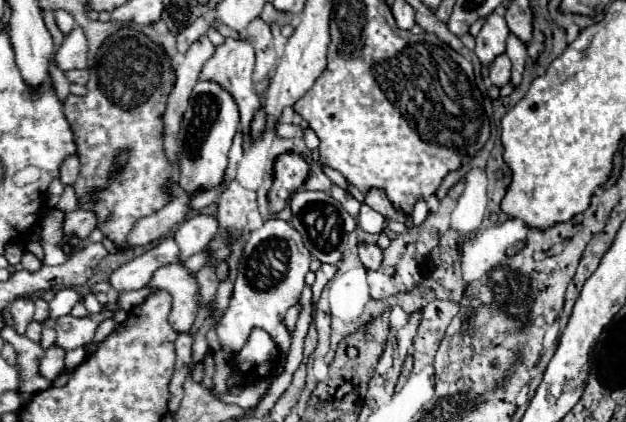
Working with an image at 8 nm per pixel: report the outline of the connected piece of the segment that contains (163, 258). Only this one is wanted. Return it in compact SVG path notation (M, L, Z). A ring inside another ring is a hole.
M173 237L163 239L157 247L149 249L147 253L135 257L133 261L121 265L119 269L115 269L109 275L109 283L115 291L131 291L131 289L141 289L145 287L145 283L151 279L151 275L169 263L177 263L179 249L177 243L173 241Z

